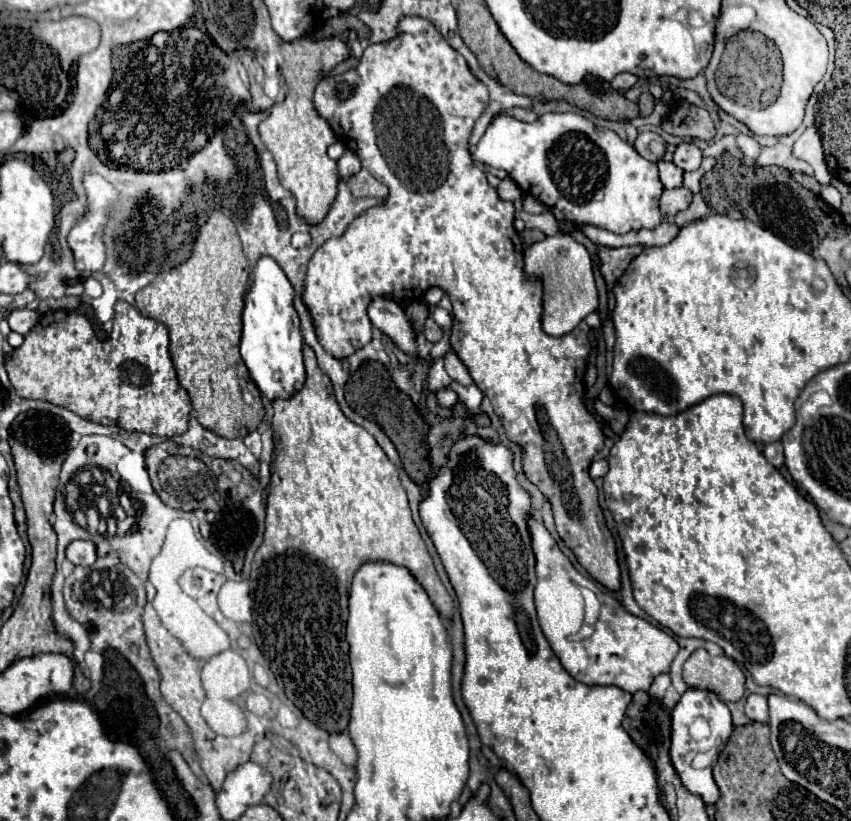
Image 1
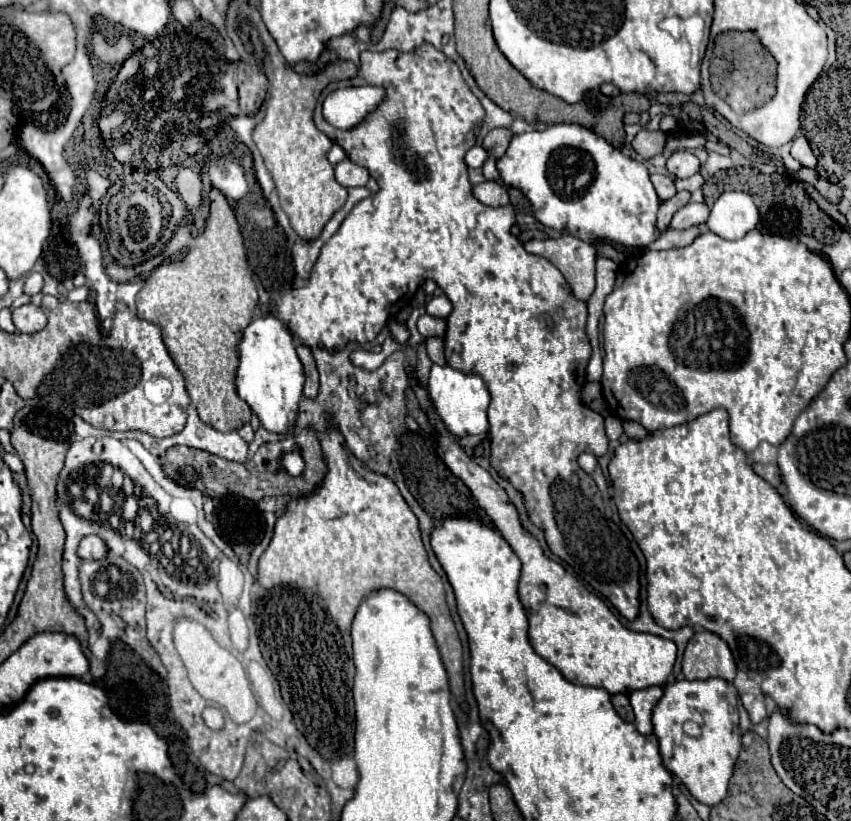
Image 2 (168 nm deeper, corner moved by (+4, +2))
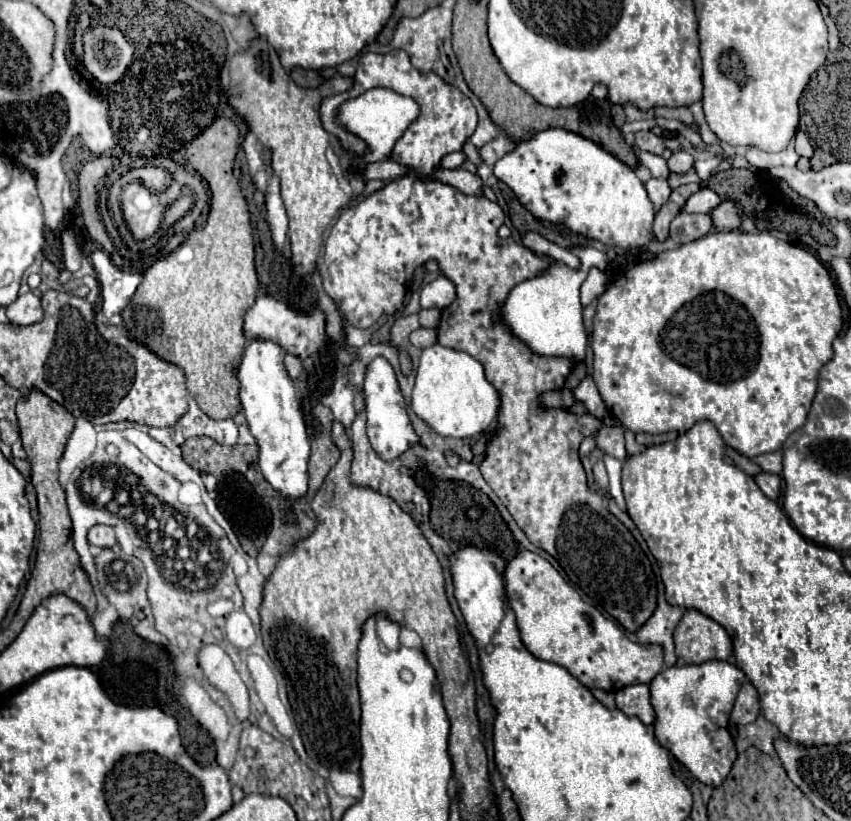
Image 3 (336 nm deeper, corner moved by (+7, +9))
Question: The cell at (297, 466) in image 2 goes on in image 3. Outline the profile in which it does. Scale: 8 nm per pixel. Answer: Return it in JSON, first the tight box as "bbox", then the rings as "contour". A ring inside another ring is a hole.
{"bbox":[239,341,309,501],"contour":[[[249,341],[245,347],[243,361],[239,365],[239,383],[241,383],[241,407],[249,425],[251,435],[255,437],[259,445],[259,469],[263,477],[271,483],[271,487],[279,493],[283,501],[297,501],[307,493],[307,461],[309,461],[309,439],[305,431],[305,421],[299,411],[297,391],[293,387],[293,381],[289,379],[285,365],[283,365],[285,353],[281,347],[269,341]]]}

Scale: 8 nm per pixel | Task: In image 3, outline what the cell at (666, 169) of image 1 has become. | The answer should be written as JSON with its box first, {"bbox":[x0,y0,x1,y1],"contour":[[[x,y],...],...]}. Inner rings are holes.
{"bbox":[647,179,671,211],"contour":[[[649,179],[647,181],[647,193],[649,193],[649,199],[651,203],[655,205],[655,209],[659,211],[661,205],[669,199],[669,193],[671,193],[671,187],[667,185],[665,179]]]}

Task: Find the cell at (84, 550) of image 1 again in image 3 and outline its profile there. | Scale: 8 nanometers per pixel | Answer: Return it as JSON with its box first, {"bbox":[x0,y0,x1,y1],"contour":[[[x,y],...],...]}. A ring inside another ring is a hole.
{"bbox":[89,525,117,547],"contour":[[[95,525],[89,529],[89,543],[97,547],[113,547],[117,543],[115,531],[109,525]]]}

